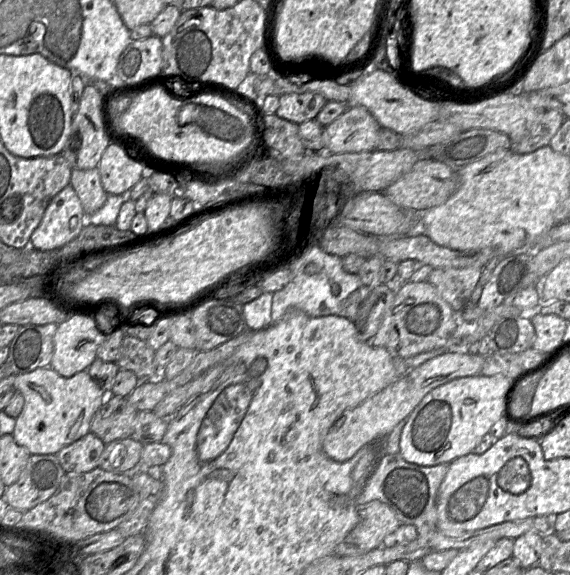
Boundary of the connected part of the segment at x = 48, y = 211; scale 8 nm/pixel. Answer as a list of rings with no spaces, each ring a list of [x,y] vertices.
[[[67,185],[47,205],[29,246],[41,251],[60,248],[73,240],[86,224],[82,204],[72,186]]]

